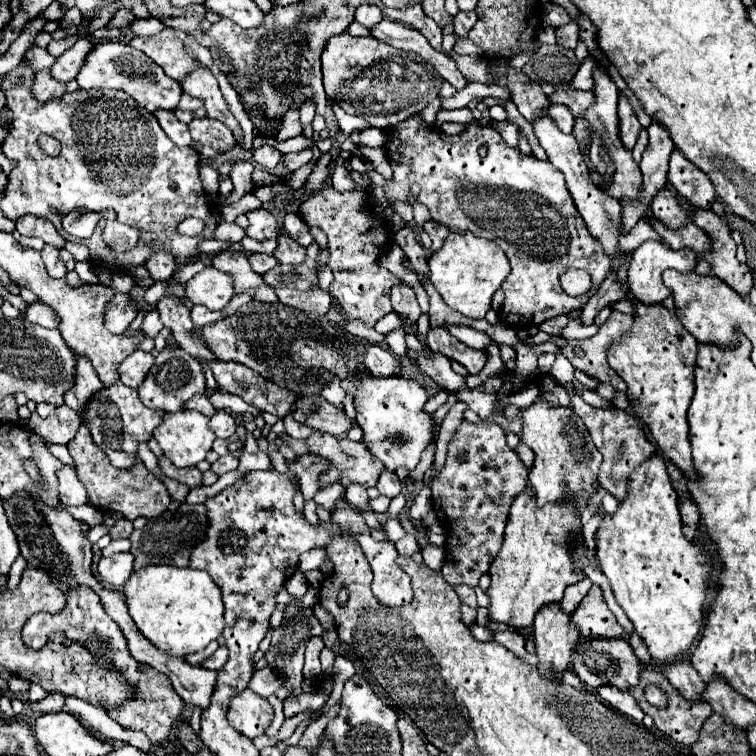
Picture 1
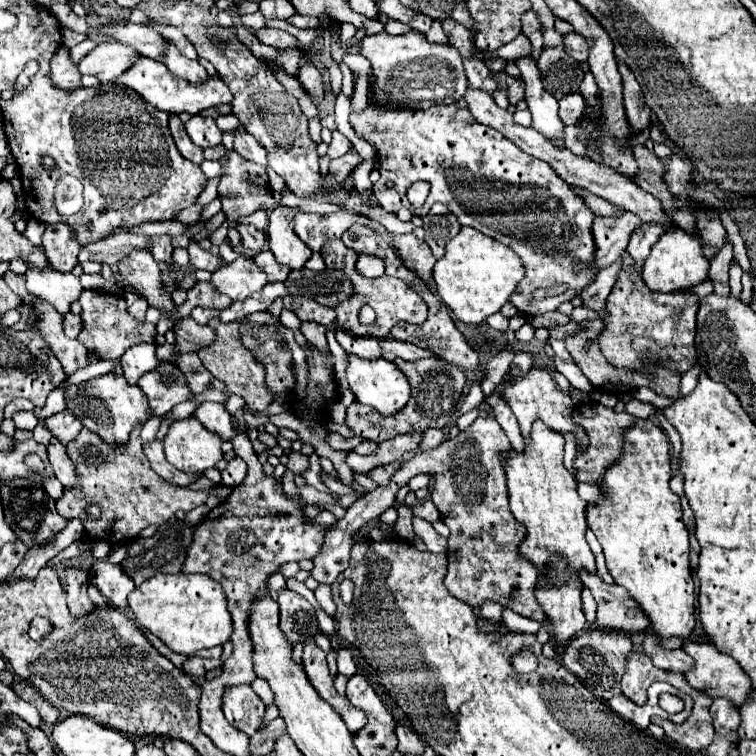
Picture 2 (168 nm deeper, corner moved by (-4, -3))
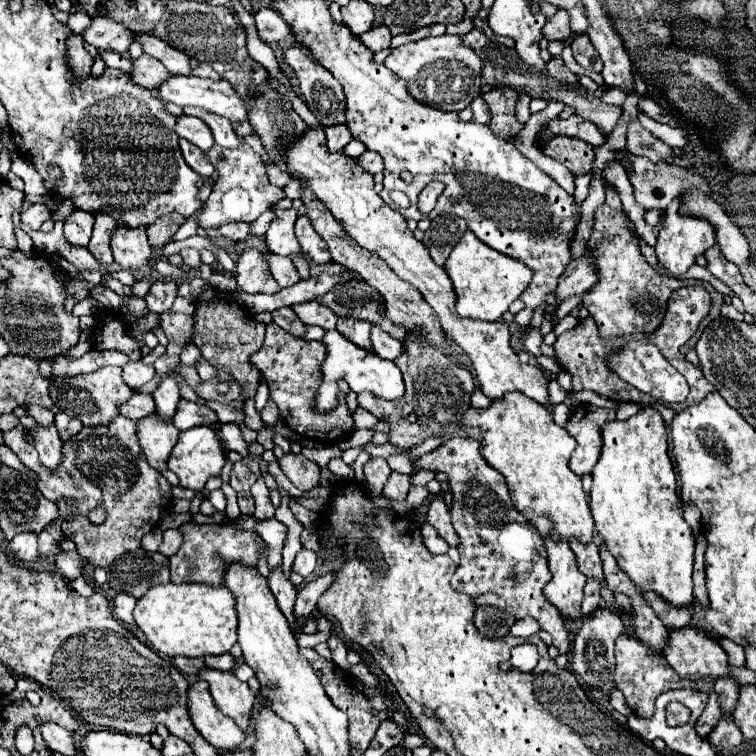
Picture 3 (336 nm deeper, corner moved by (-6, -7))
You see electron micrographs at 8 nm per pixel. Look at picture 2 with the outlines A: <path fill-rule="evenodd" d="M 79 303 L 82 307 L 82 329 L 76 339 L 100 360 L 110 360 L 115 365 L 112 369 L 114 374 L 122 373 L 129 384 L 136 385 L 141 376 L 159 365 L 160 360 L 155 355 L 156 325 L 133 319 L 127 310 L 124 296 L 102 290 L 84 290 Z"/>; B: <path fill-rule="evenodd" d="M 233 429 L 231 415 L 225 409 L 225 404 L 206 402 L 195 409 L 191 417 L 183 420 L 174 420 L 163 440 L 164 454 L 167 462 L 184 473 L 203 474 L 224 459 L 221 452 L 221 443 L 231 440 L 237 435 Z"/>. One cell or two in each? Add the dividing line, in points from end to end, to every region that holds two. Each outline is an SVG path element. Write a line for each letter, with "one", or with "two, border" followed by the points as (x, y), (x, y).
A: two, border (154, 343), (141, 342), (131, 346), (119, 358), (118, 365), (121, 372)
B: two, border (191, 416), (194, 416), (208, 430), (214, 431), (223, 441)

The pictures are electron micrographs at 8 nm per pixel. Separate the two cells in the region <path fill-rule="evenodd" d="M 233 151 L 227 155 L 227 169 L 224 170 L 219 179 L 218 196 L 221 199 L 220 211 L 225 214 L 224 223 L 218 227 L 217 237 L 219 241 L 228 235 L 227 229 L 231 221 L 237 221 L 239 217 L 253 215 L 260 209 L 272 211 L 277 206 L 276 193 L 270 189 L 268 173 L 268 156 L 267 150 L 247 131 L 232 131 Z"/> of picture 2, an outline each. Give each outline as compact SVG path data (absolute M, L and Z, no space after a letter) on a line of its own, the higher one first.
M232 131L233 149L242 158L268 168L267 150L247 131Z
M235 150L229 151L227 155L227 169L224 170L218 184L218 196L223 206L220 211L223 211L225 214L225 221L218 227L219 231L217 231L219 241L221 241L225 235L228 235L227 229L231 221L237 221L239 217L245 217L246 215L253 215L255 211L259 211L260 209L272 211L276 208L278 201L277 199L273 201L273 197L276 197L276 193L270 189L267 173L268 168L242 158Z

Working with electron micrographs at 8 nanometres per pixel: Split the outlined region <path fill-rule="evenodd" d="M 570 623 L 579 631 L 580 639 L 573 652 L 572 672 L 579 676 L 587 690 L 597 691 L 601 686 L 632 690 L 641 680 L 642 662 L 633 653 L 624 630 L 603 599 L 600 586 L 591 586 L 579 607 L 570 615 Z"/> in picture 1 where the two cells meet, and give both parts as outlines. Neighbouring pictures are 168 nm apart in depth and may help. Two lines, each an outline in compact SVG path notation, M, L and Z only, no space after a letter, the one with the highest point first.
M591 586L579 607L570 615L570 623L579 631L580 639L608 639L624 636L613 612L603 599L600 586Z
M627 636L608 639L579 639L573 652L572 672L579 676L587 690L597 691L601 686L613 686L620 690L632 690L641 680L642 662L633 653Z

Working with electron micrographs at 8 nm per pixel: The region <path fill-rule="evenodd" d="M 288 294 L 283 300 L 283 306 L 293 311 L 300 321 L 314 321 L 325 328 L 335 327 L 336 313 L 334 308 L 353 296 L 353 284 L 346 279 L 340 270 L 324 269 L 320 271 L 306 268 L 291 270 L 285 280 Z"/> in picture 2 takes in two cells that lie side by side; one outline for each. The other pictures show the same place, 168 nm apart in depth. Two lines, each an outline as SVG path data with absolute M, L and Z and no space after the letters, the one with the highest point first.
M291 270L285 280L288 294L315 299L320 305L335 308L353 296L353 284L340 270Z
M287 294L282 300L285 309L293 311L300 321L314 321L325 328L335 327L336 313L334 308L320 305L315 299L290 294Z

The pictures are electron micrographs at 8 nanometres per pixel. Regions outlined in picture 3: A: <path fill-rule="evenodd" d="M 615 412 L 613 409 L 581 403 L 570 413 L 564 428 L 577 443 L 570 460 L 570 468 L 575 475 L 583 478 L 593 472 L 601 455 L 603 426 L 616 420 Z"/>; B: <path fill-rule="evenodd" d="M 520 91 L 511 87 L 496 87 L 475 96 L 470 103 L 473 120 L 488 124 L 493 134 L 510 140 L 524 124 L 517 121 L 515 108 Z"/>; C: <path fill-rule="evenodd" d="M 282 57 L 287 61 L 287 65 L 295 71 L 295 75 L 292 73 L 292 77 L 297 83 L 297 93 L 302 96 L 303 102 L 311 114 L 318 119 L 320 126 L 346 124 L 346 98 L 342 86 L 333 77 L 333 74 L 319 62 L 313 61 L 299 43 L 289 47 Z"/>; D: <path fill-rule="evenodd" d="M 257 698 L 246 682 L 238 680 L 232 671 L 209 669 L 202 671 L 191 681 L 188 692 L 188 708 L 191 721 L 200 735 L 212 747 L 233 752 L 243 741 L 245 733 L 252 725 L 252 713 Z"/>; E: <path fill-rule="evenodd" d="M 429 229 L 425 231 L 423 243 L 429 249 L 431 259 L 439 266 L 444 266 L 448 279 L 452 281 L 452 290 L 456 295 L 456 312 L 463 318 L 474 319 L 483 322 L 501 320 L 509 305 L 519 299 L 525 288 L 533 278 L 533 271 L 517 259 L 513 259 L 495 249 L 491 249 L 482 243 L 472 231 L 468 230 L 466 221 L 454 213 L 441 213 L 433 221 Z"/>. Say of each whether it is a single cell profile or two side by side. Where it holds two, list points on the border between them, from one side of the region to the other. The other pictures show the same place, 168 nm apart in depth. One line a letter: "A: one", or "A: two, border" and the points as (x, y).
A: one
B: two, border (481, 93), (490, 113), (490, 121), (487, 123)
C: one
D: two, border (197, 677), (202, 678), (208, 684), (208, 690), (215, 706), (244, 733)
E: two, border (468, 230), (454, 244), (444, 260), (444, 265)

